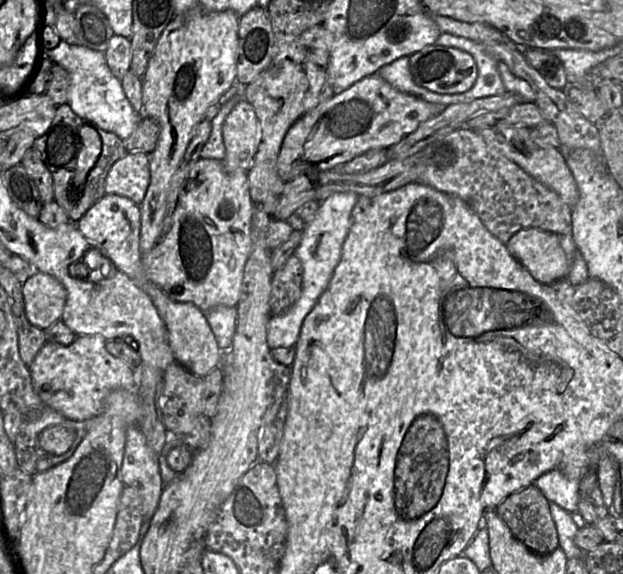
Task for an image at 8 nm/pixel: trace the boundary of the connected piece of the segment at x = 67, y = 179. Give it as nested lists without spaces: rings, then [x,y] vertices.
[[[57,106],[48,130],[33,145],[53,177],[54,201],[76,224],[84,214],[106,195],[105,184],[111,167],[127,154],[124,140],[78,116],[69,106]]]

